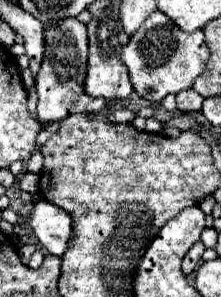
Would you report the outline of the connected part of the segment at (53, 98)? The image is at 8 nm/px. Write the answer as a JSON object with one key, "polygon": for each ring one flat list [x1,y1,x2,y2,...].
{"polygon":[[63,18,45,30,45,56,41,70,35,76,35,88,39,94,37,114,39,120,49,124,65,120,75,112,99,114,105,108,103,98,91,98,83,92,83,76,87,74,87,26,77,18]]}

